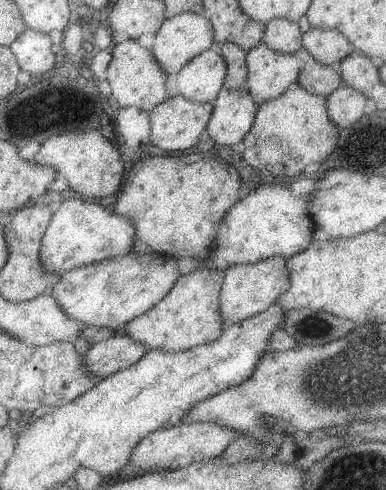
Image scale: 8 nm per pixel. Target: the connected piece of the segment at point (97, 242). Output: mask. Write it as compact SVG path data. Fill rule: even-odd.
M81 196L68 198L55 207L54 219L47 229L40 257L49 272L63 276L85 265L129 255L134 251L137 233L135 221L117 214L112 206Z

